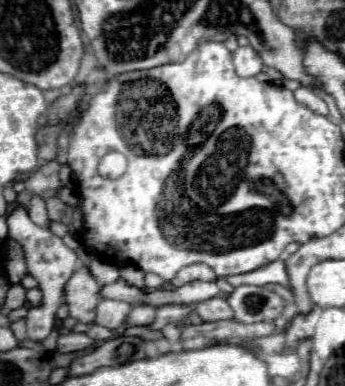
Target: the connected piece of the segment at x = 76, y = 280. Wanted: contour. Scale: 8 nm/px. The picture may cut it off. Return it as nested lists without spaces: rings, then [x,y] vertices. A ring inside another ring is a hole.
[[[81,266],[73,276],[69,278],[65,286],[65,302],[69,304],[69,316],[79,322],[93,322],[95,308],[101,300],[101,284],[93,278],[87,266]]]

